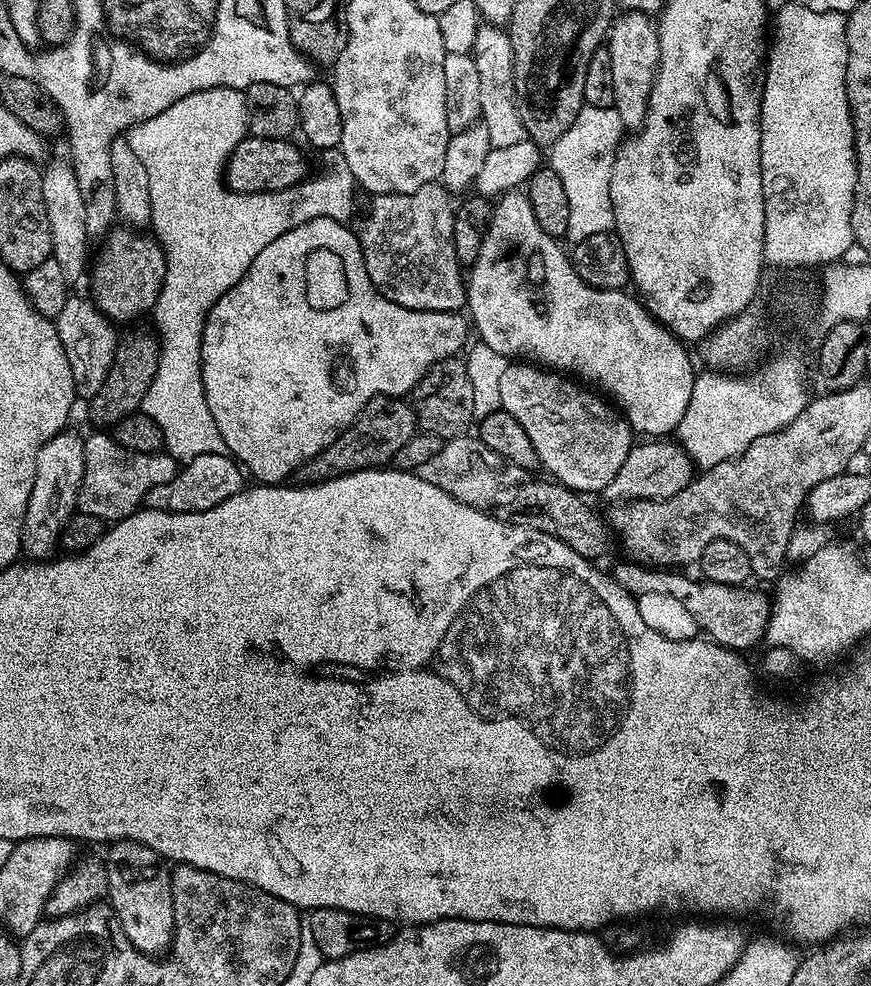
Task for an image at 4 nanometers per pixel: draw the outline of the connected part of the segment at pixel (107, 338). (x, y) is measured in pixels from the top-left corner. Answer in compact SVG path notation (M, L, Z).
M69 295L66 306L54 318L58 338L62 338L62 350L66 350L66 358L70 362L70 370L74 374L76 395L80 398L91 398L102 390L102 382L106 382L106 374L113 366L112 359L118 343L117 325L103 316L87 295Z

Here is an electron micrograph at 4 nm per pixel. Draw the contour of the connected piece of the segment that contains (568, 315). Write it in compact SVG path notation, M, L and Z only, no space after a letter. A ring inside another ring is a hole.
M523 191L506 192L495 201L492 210L492 221L488 224L488 231L484 233L482 250L478 254L476 261L470 265L470 271L466 276L466 312L470 317L470 324L474 329L475 335L477 332L480 335L477 337L486 346L490 346L490 350L498 350L498 354L509 358L523 358L525 361L535 362L537 365L549 370L555 370L561 374L571 374L581 381L589 380L589 382L584 382L587 382L589 385L597 384L597 386L592 385L597 389L605 388L605 390L600 390L607 393L609 397L616 396L616 400L614 399L615 407L619 409L624 419L631 425L633 433L640 435L641 432L644 435L641 437L644 438L671 437L675 433L677 426L682 422L682 414L686 414L686 406L690 406L690 394L694 394L694 382L698 375L698 368L692 365L692 356L688 353L689 345L685 341L678 339L664 324L659 324L631 291L619 288L614 290L591 288L576 273L576 267L572 265L569 253L565 249L563 252L556 244L559 244L557 237L546 234L546 230L542 230L542 226L538 226L538 218L534 218L534 210Z

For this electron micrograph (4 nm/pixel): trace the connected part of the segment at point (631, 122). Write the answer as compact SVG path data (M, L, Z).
M625 11L613 19L606 37L606 46L610 50L610 71L614 78L614 107L628 130L639 129L646 118L650 90L654 86L660 61L657 25L648 20L651 19L647 12Z

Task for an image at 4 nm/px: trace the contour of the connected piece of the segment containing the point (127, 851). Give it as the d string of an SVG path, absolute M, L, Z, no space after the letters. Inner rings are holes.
M133 840L115 841L107 849L107 903L116 911L118 922L130 938L132 947L156 958L172 947L174 934L174 902L172 901L172 873L163 856L150 846Z

